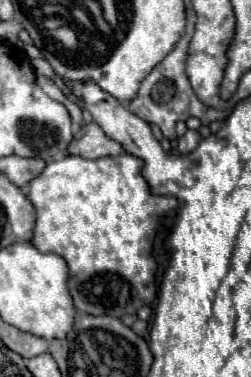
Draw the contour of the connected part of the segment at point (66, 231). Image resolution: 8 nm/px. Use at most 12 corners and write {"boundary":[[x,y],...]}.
{"boundary":[[131,154],[31,180],[31,244],[69,266],[79,312],[157,294],[153,234],[177,208]]}

